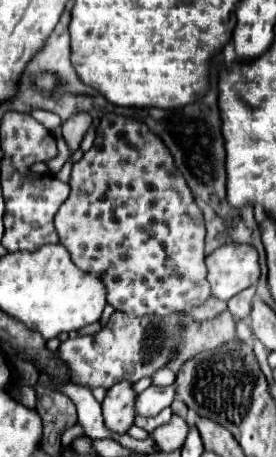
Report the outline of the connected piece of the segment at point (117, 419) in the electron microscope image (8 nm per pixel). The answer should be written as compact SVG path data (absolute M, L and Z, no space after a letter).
M120 382L112 386L102 402L102 414L106 426L120 434L128 432L136 416L134 406L136 406L136 392L132 382Z

